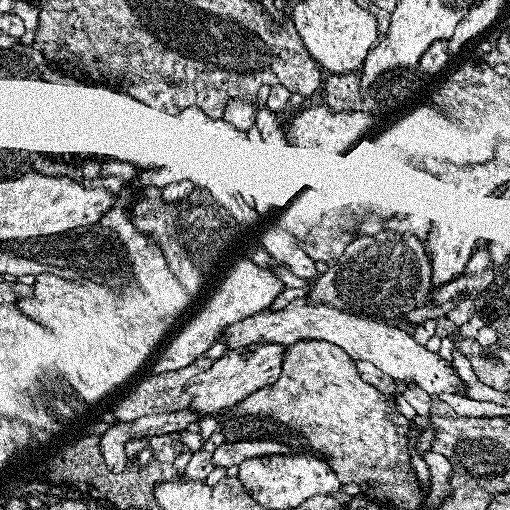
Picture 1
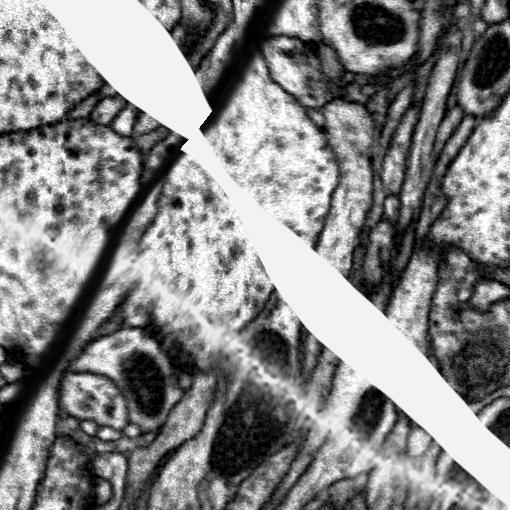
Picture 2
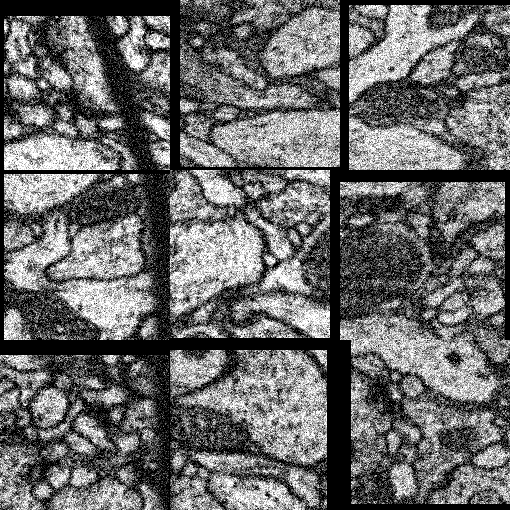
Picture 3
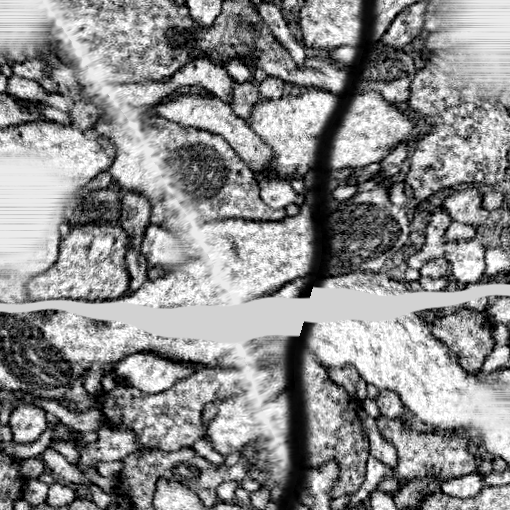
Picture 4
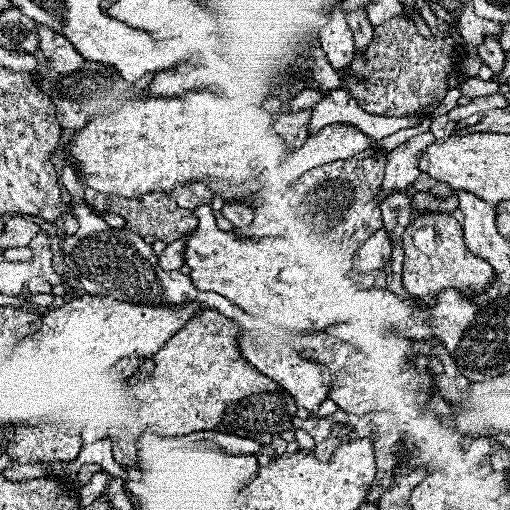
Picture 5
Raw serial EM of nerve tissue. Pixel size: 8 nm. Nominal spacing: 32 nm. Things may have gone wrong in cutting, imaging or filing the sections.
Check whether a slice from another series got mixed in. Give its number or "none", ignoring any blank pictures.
2

